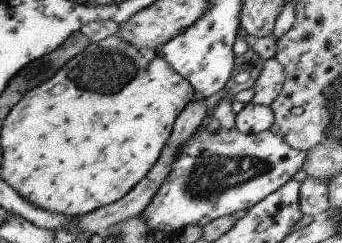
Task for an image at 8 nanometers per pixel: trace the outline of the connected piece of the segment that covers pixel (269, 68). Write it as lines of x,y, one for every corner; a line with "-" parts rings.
275,58
266,60
262,73
254,84
254,98
251,104
270,107
283,90
285,71
281,63

